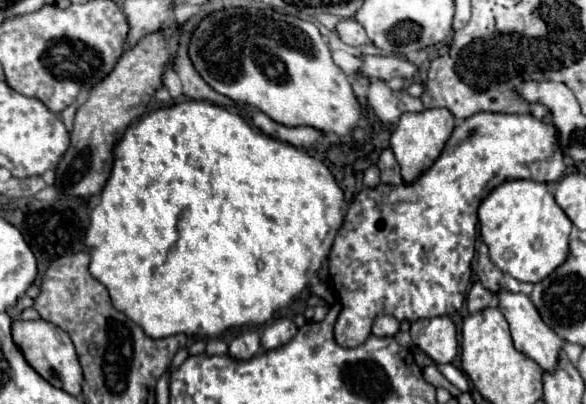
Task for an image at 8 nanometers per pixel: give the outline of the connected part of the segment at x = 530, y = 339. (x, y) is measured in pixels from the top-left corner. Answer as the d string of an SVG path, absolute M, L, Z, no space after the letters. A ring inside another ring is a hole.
M507 290L499 292L499 310L503 312L503 316L507 318L509 326L511 326L511 336L515 342L515 348L525 354L527 358L531 358L533 362L537 362L541 366L541 370L551 372L551 368L555 368L555 364L559 362L559 352L563 350L563 340L541 320L537 308L533 306L533 302L529 300L529 296L525 294L509 294Z

